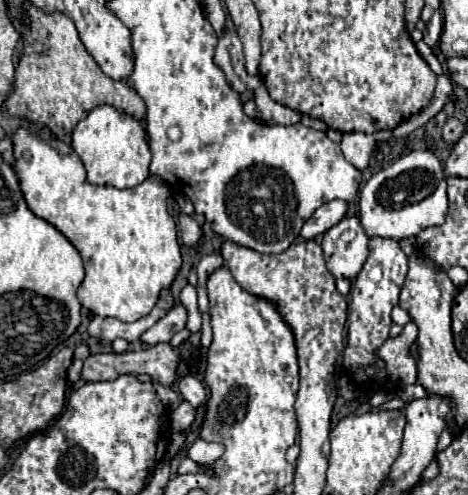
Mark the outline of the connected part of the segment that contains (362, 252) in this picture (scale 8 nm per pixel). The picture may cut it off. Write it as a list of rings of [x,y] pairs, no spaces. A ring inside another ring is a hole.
[[[356,214],[342,218],[336,226],[324,232],[322,252],[326,268],[334,278],[354,280],[368,258],[368,234]]]

